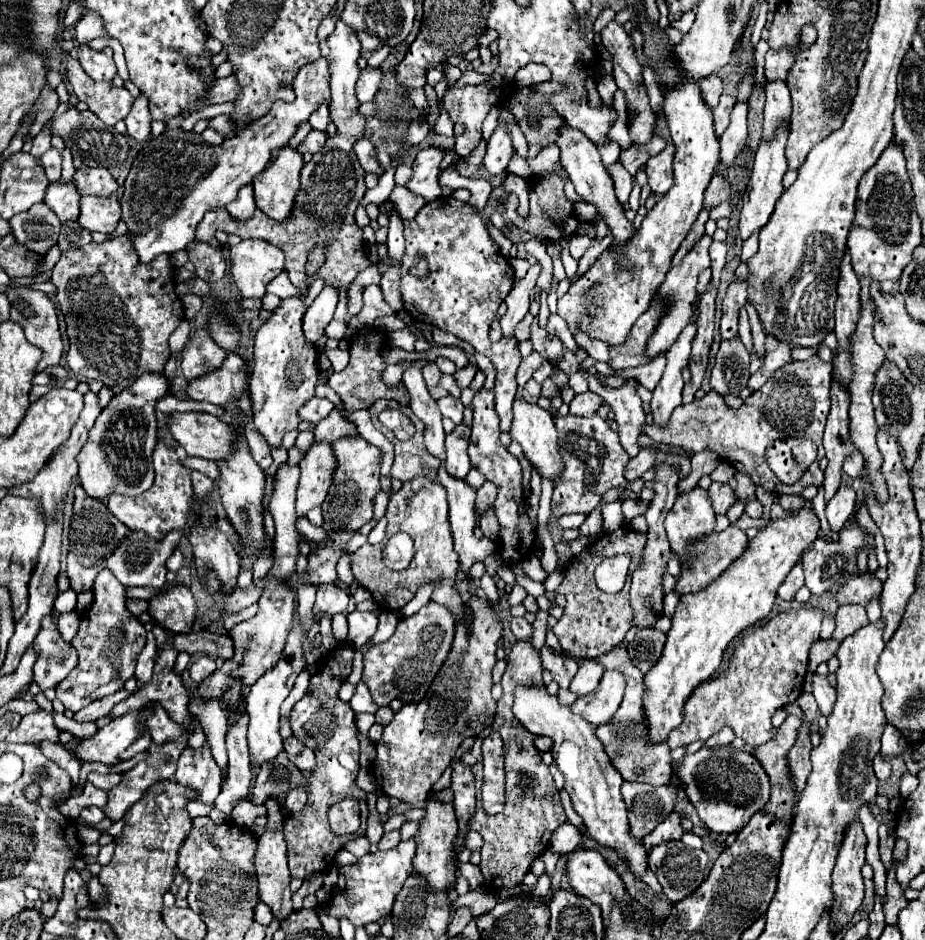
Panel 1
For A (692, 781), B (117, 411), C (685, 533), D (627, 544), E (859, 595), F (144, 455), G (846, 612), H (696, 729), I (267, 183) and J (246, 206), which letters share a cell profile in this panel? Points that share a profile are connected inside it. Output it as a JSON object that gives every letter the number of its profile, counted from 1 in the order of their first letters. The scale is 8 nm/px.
{"A":1,"B":2,"C":3,"D":4,"E":5,"F":2,"G":6,"H":7,"I":8,"J":9}

